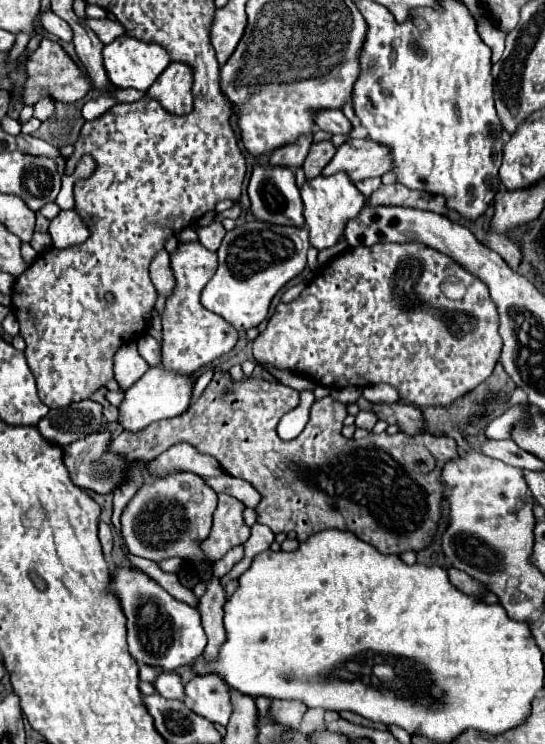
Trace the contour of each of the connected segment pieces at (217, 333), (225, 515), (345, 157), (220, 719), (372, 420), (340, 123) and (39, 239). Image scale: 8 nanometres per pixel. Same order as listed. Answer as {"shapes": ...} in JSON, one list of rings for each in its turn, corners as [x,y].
{"shapes":[[[[198,240],[196,242],[180,242],[178,250],[170,254],[170,268],[174,272],[176,286],[166,300],[162,312],[162,366],[168,370],[176,370],[182,374],[194,374],[198,368],[210,364],[214,358],[230,352],[238,340],[238,332],[218,314],[208,312],[200,304],[202,286],[216,272],[216,252],[206,250]]],[[[218,494],[214,526],[210,536],[202,542],[202,550],[210,562],[220,560],[230,548],[248,540],[250,528],[244,524],[242,510],[242,502],[236,502],[236,498],[228,494]]],[[[348,138],[330,164],[322,170],[322,174],[334,174],[338,170],[346,170],[352,182],[372,178],[372,176],[384,176],[386,172],[394,170],[394,162],[390,162],[390,152],[386,146],[378,146],[378,142],[370,142],[370,138],[354,140]]],[[[196,676],[186,686],[186,698],[194,702],[194,712],[212,724],[226,726],[232,716],[230,688],[218,676]]],[[[358,412],[358,416],[356,416],[356,426],[358,428],[372,430],[376,422],[378,422],[378,416],[374,412]]],[[[322,110],[322,114],[318,114],[318,128],[330,134],[348,134],[352,124],[340,110]]],[[[34,232],[34,238],[30,240],[30,246],[42,254],[44,250],[48,250],[52,246],[52,236],[48,232]]]]}

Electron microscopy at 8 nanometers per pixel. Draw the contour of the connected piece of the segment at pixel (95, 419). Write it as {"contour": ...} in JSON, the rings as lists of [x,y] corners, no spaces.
{"contour":[[[80,400],[66,408],[50,410],[46,418],[38,422],[38,430],[46,440],[66,446],[98,430],[102,424],[102,406],[92,400]]]}

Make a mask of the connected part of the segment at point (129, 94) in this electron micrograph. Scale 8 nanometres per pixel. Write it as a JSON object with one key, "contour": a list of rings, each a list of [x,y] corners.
{"contour":[[[126,88],[126,90],[118,90],[118,92],[112,92],[112,96],[118,100],[118,102],[136,102],[140,98],[146,96],[146,92],[140,92],[140,90],[132,90],[132,88]]]}

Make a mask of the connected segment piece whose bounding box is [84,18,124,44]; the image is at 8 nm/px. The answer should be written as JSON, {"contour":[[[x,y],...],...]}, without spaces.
{"contour":[[[88,18],[84,22],[96,32],[96,36],[104,44],[110,44],[118,36],[124,36],[124,26],[120,22],[116,22],[116,20],[108,20],[108,18],[104,18],[104,20],[92,20],[92,18]]]}

